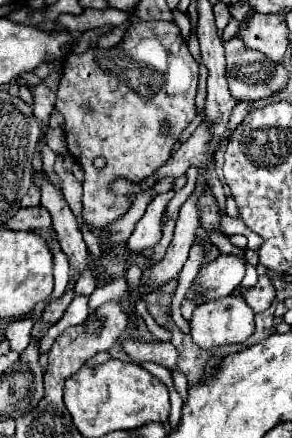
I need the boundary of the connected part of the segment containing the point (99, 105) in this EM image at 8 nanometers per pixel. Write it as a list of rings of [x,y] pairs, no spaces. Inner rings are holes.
[[[131,18],[128,20],[126,33],[117,48],[111,50],[89,48],[83,54],[69,52],[63,58],[63,78],[57,90],[55,108],[65,118],[65,140],[69,152],[85,168],[81,218],[89,228],[103,228],[125,216],[125,212],[133,204],[133,194],[131,196],[113,194],[111,184],[117,178],[127,178],[133,184],[139,184],[141,180],[151,176],[161,164],[169,160],[171,146],[175,144],[183,128],[197,114],[195,92],[197,92],[199,64],[189,54],[189,48],[183,42],[177,24],[163,20],[133,24]],[[161,126],[167,126],[167,134],[161,132]],[[97,156],[105,158],[107,162],[105,168],[93,166],[93,160]]]

